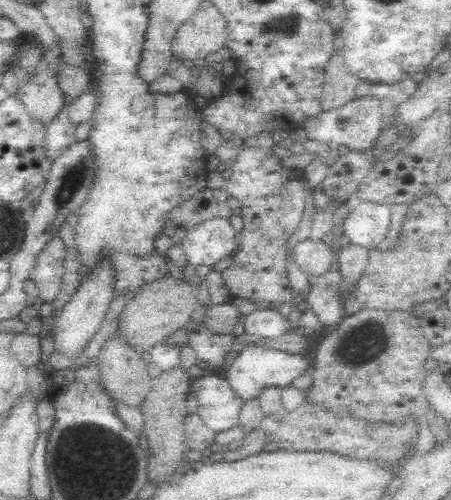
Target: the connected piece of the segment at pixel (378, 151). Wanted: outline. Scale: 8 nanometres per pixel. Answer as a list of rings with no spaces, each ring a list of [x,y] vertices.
[[[366,95],[356,100],[347,102],[344,106],[330,109],[322,116],[306,122],[303,128],[308,133],[310,140],[316,140],[320,144],[330,146],[348,146],[351,151],[356,151],[366,157],[370,157],[370,168],[373,168],[380,162],[393,157],[396,154],[394,142],[383,142],[379,140],[381,133],[381,99],[374,95]]]

